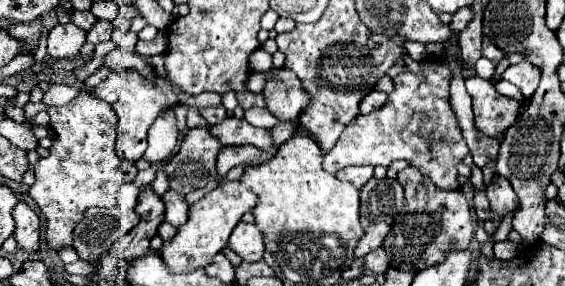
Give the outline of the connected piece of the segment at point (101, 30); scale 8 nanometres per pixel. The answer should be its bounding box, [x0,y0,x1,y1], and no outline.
[87,19,112,45]

